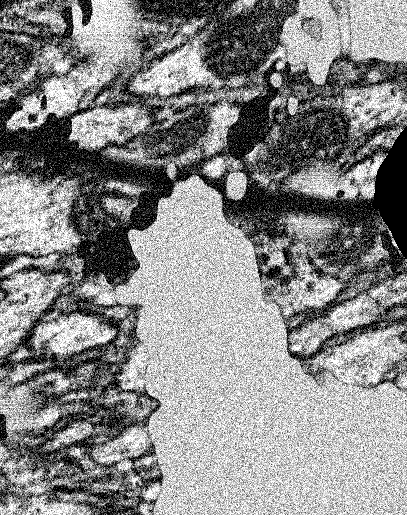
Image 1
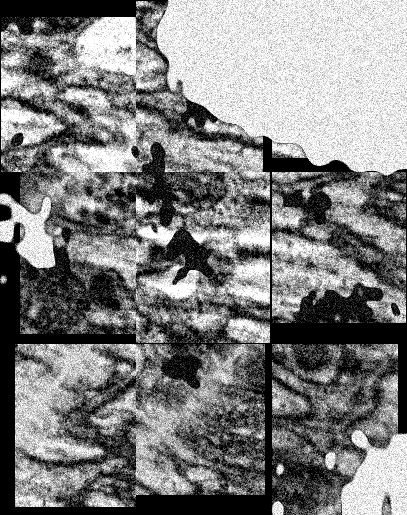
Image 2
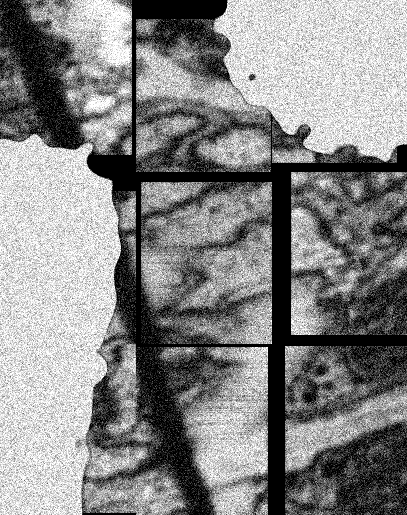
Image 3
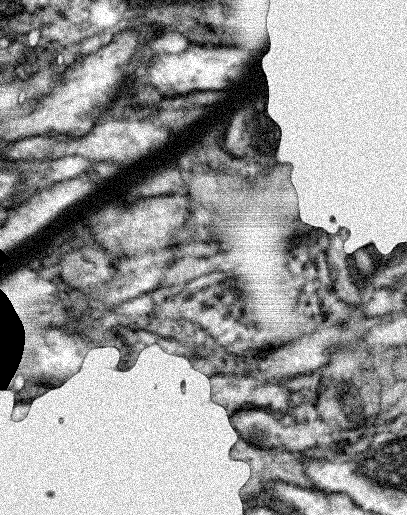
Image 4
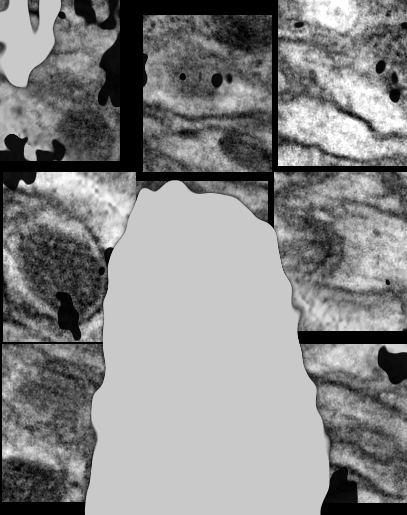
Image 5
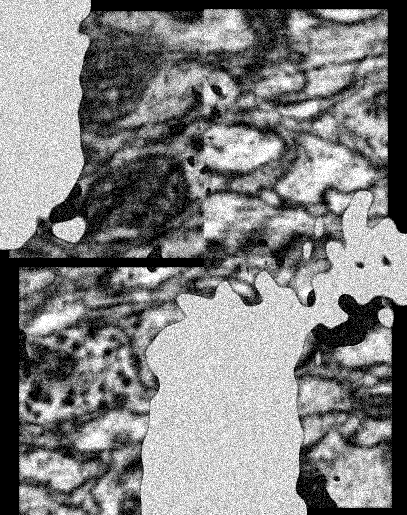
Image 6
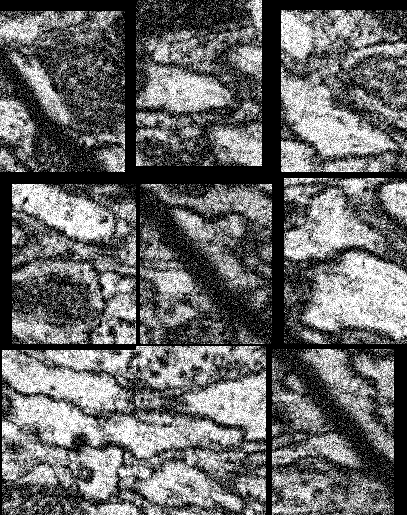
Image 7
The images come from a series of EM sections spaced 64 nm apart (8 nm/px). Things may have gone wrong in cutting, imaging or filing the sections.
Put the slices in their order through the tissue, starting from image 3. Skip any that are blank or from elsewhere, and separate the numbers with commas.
3, 2, 5, 1, 7, 6, 4

